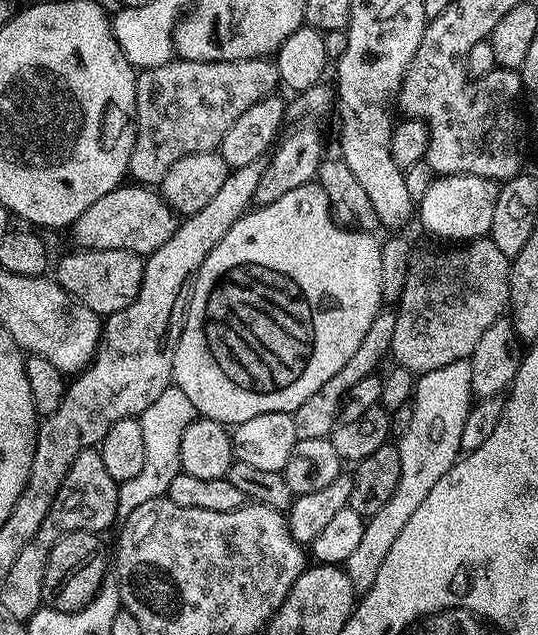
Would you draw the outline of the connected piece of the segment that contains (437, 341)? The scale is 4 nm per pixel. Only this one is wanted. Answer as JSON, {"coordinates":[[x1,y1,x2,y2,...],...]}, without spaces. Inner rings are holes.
{"coordinates":[[489,237,470,240,466,245,459,245,456,251,439,251,436,255,423,255,419,260,416,258,410,264,410,270,403,279,403,296,399,299,399,311,394,312,395,328,393,329,393,341,389,348,390,358,395,358,394,362,398,366,412,373,441,369,458,359,470,360,473,349,477,349,477,341,481,341,481,333,485,333,485,329,489,329,489,325,493,325,498,319,504,318,508,310,511,302,511,265,512,260,505,253,501,253,501,249,497,249,497,245]]}

